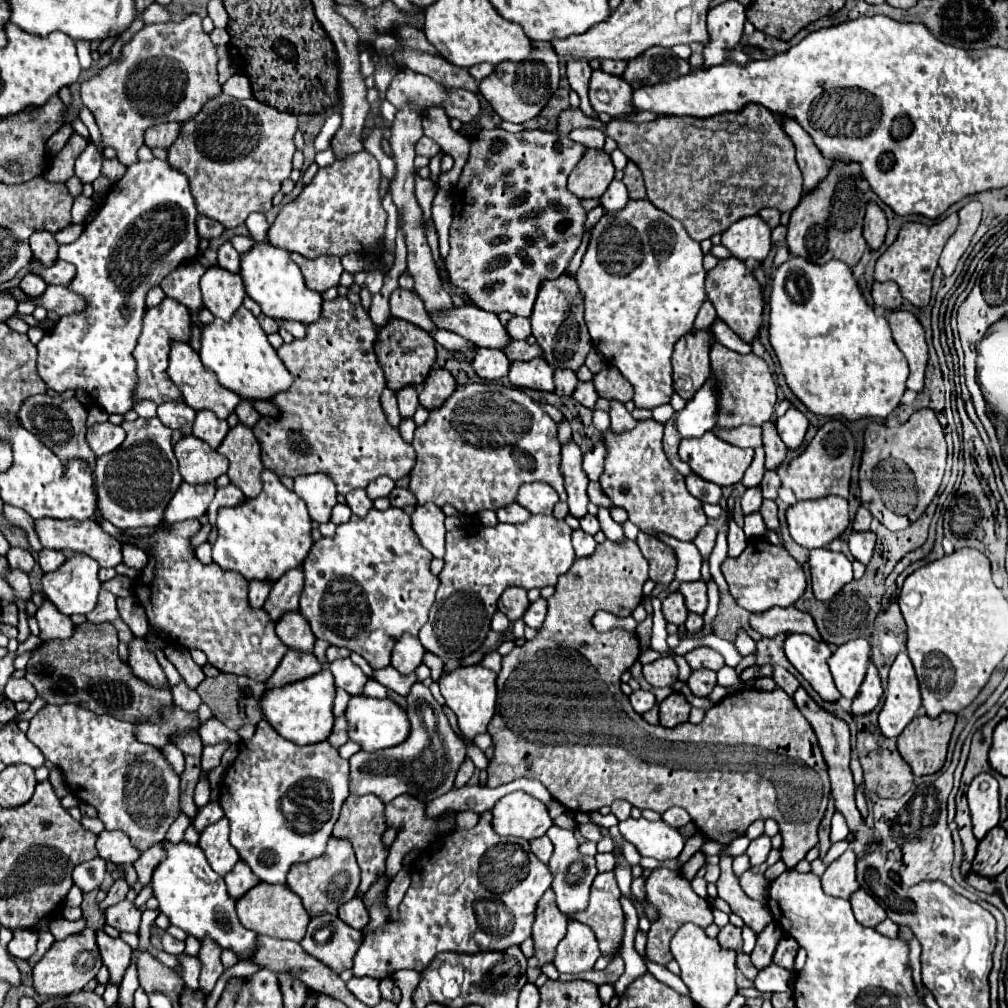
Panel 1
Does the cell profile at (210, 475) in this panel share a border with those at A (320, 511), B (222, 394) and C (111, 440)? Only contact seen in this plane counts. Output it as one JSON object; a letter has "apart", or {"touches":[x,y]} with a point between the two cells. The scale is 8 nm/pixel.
{"A":"apart","B":"apart","C":"apart"}

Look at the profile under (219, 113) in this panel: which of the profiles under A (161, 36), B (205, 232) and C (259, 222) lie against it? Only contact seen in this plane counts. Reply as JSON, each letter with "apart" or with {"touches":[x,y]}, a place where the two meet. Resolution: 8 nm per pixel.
{"A":{"touches":[201,107]},"B":{"touches":[213,220]},"C":{"touches":[252,212]}}

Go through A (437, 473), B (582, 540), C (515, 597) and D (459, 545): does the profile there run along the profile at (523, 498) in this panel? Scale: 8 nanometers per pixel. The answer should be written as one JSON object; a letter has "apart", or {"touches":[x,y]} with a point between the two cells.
{"A":{"touches":[540,481]},"B":"apart","C":"apart","D":{"touches":[541,514]}}

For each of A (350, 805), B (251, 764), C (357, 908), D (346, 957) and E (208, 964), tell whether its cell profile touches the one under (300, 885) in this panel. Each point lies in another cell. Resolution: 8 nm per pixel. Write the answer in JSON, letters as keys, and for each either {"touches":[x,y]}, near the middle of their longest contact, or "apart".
{"A":{"touches":[355,858]},"B":{"touches":[307,861]},"C":{"touches":[345,902]},"D":{"touches":[324,913]},"E":"apart"}

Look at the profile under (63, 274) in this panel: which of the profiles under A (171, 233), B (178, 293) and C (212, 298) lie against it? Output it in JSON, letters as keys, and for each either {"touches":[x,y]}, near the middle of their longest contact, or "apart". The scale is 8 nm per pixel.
{"A":{"touches":[73,266]},"B":"apart","C":"apart"}

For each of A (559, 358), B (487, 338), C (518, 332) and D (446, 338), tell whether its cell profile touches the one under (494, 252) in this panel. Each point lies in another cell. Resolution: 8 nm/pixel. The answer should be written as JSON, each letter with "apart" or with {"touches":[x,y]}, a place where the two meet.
{"A":{"touches":[538,290]},"B":{"touches":[486,310]},"C":{"touches":[520,316]},"D":"apart"}

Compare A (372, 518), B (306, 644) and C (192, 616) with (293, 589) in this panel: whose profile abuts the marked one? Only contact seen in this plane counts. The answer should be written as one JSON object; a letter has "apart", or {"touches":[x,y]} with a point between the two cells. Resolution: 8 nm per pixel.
{"A":{"touches":[302,587]},"B":{"touches":[286,614]},"C":{"touches":[268,616]}}

